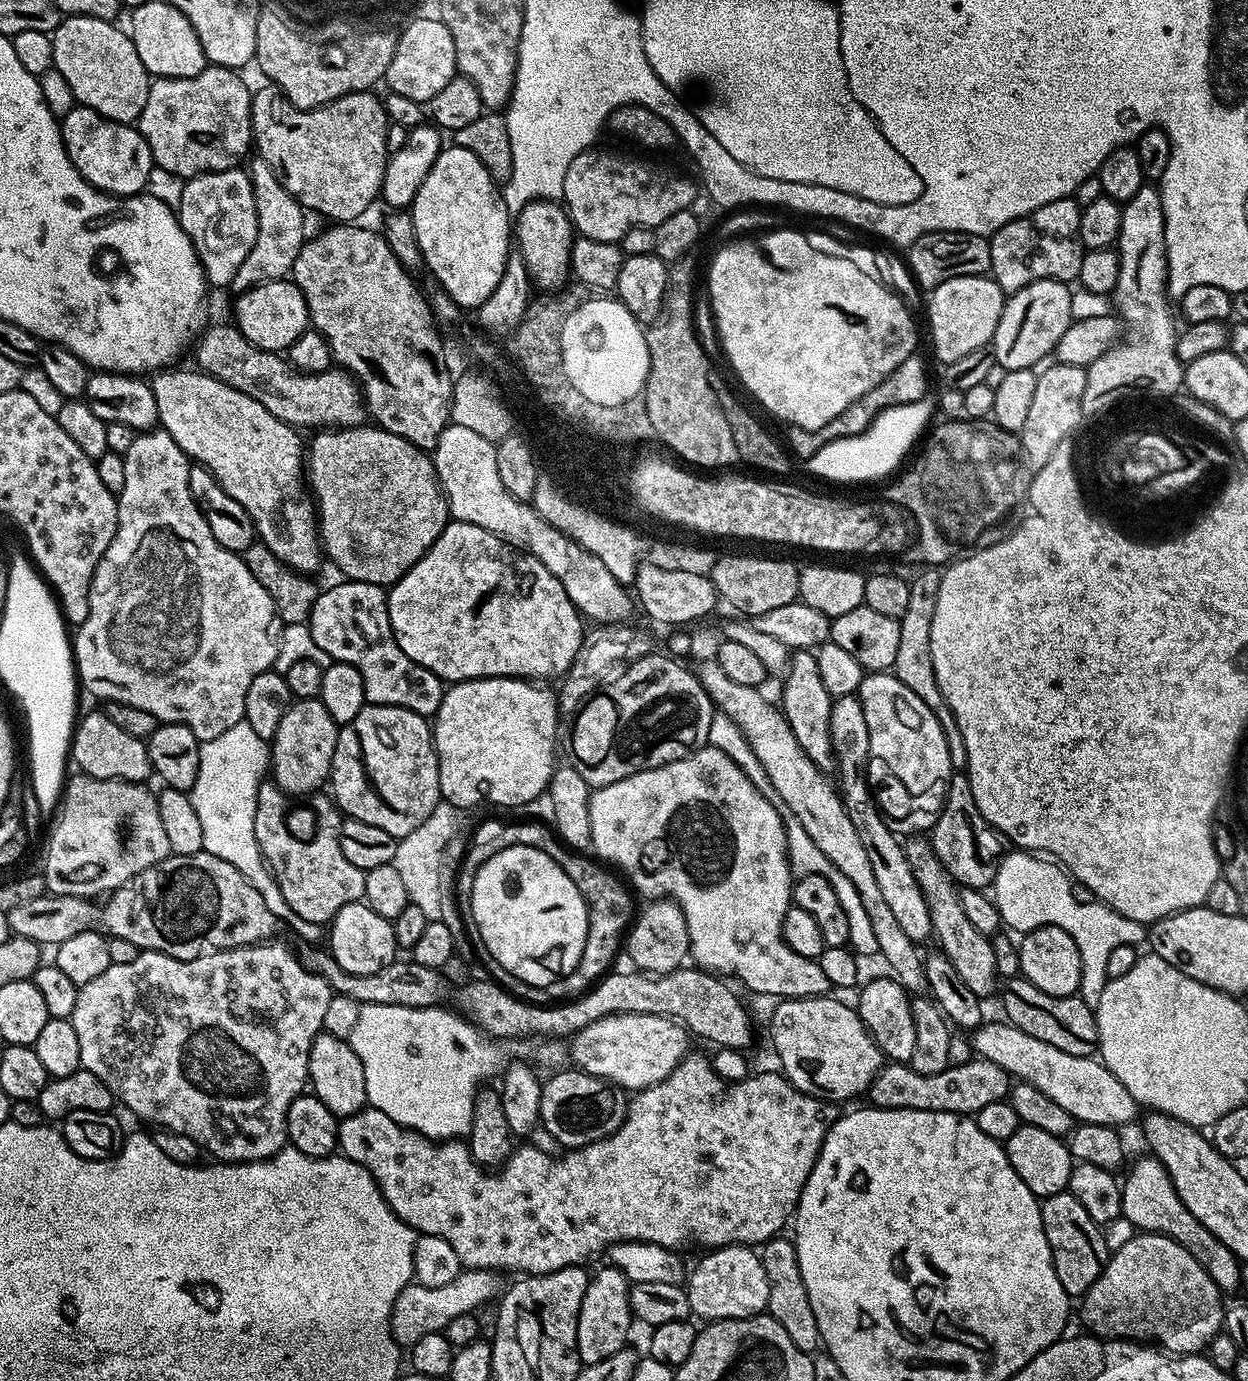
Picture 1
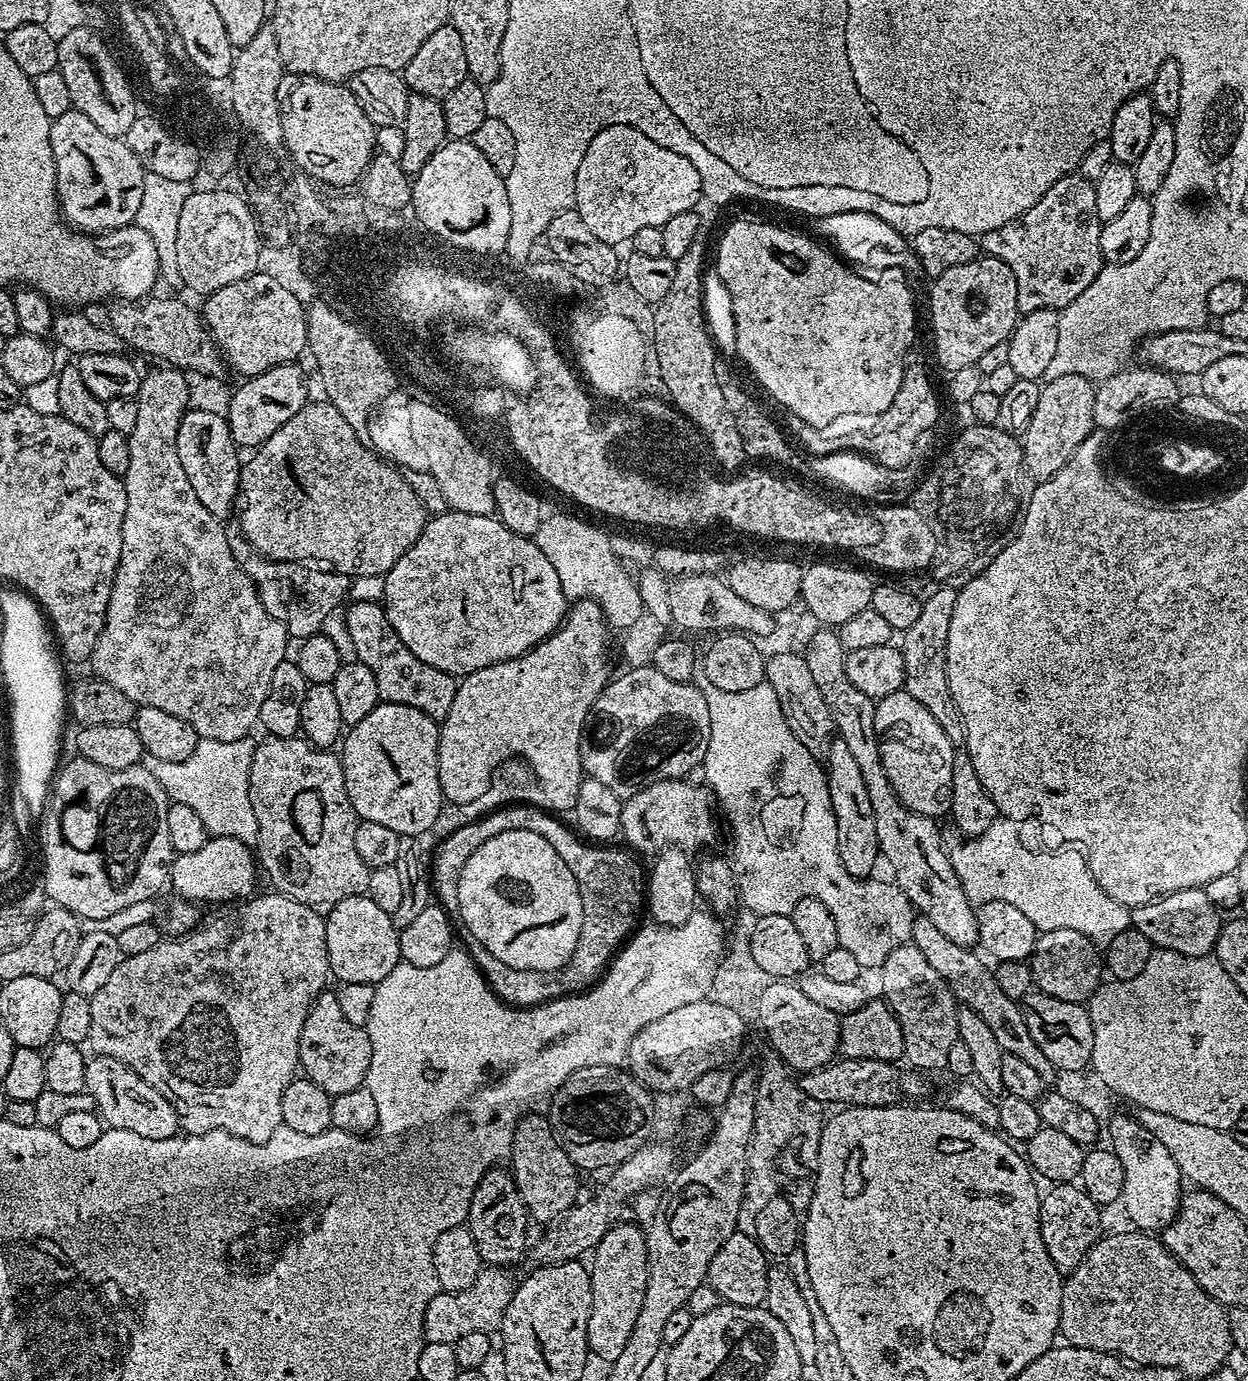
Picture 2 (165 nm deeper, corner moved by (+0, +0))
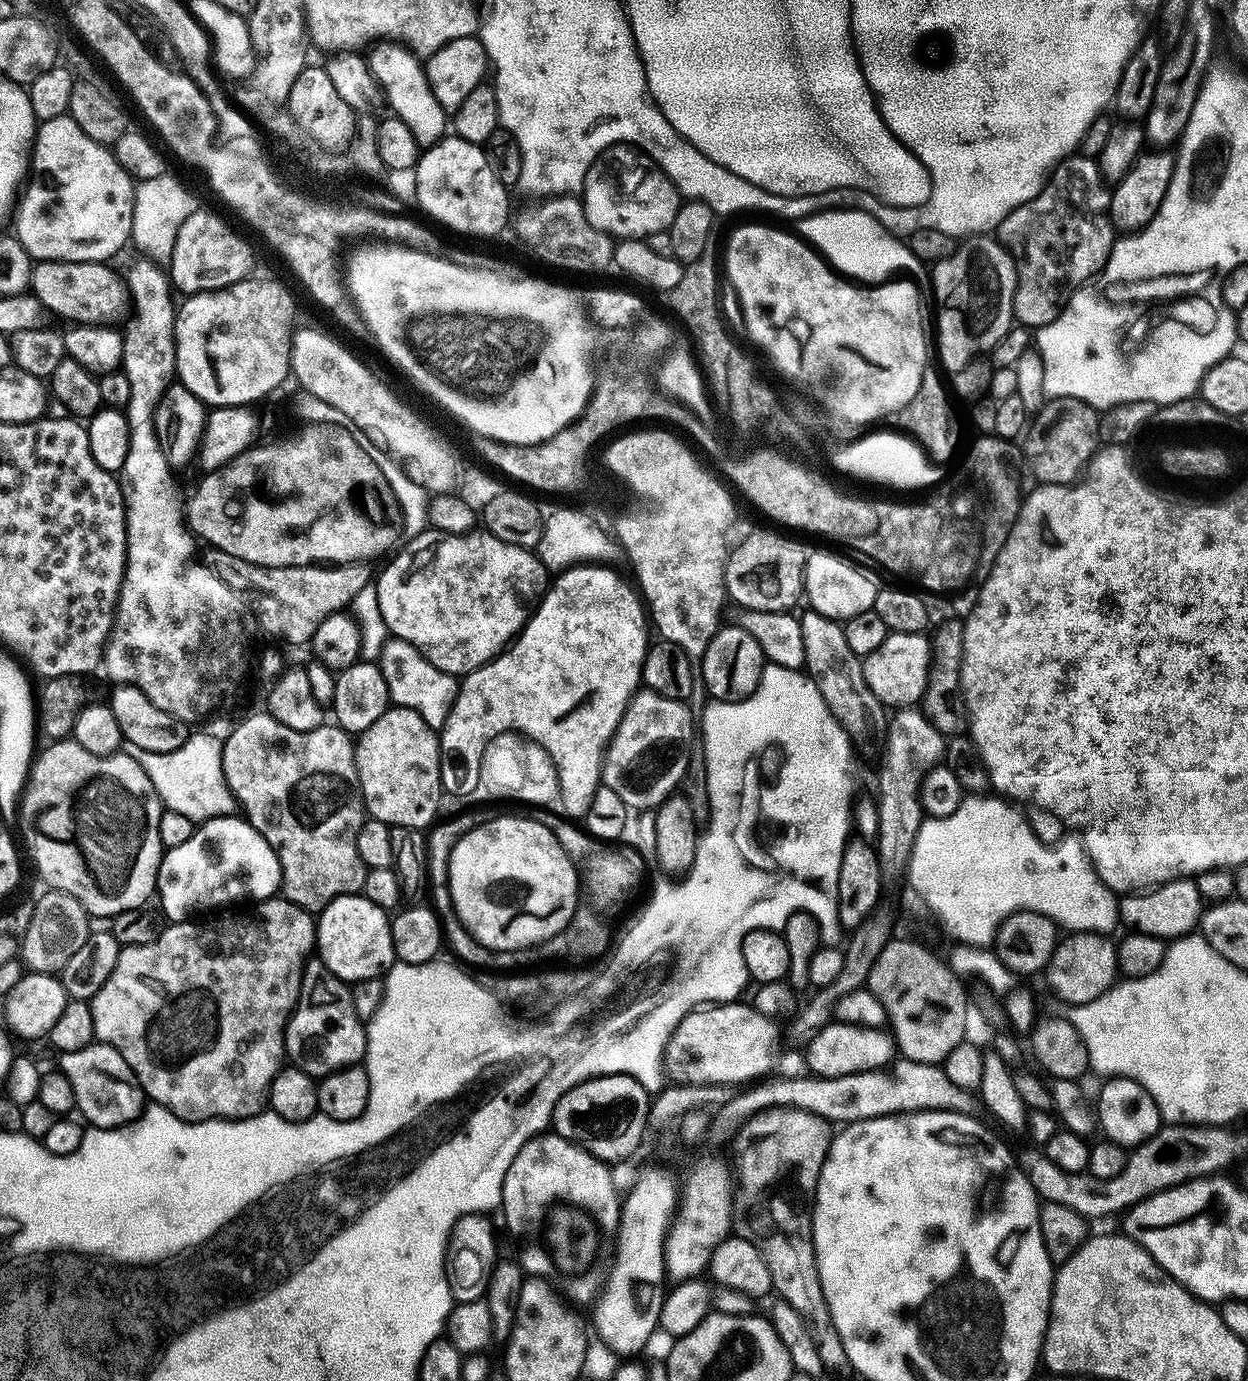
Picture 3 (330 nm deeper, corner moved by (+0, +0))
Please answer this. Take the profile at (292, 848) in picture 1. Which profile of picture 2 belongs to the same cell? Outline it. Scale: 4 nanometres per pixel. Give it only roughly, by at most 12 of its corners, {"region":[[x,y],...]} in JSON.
{"region":[[255,745],[254,852],[279,895],[363,896],[335,751]]}

